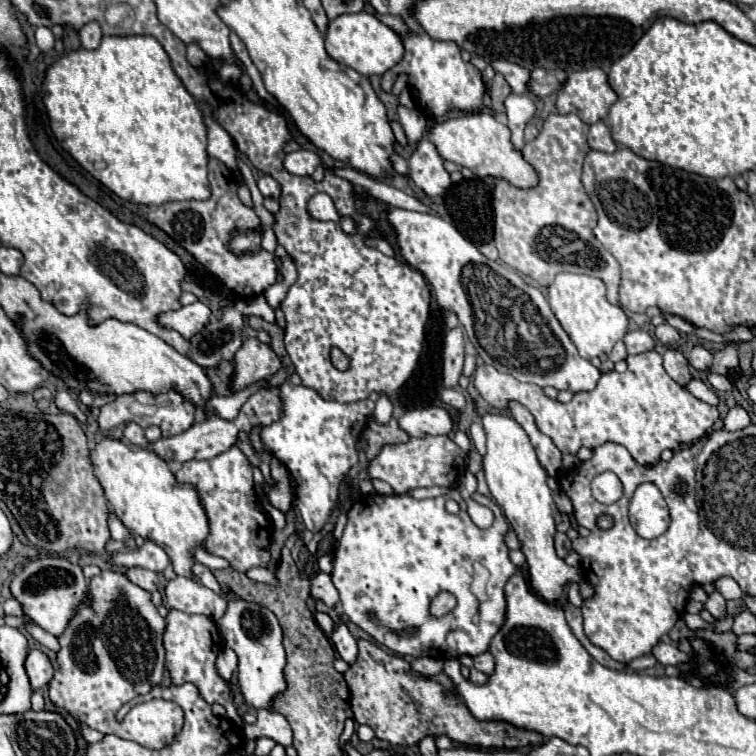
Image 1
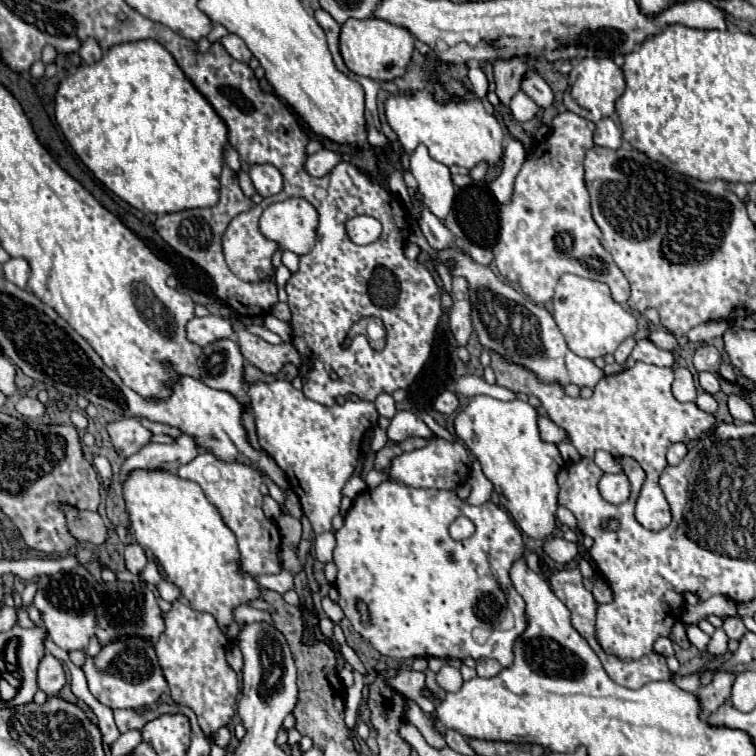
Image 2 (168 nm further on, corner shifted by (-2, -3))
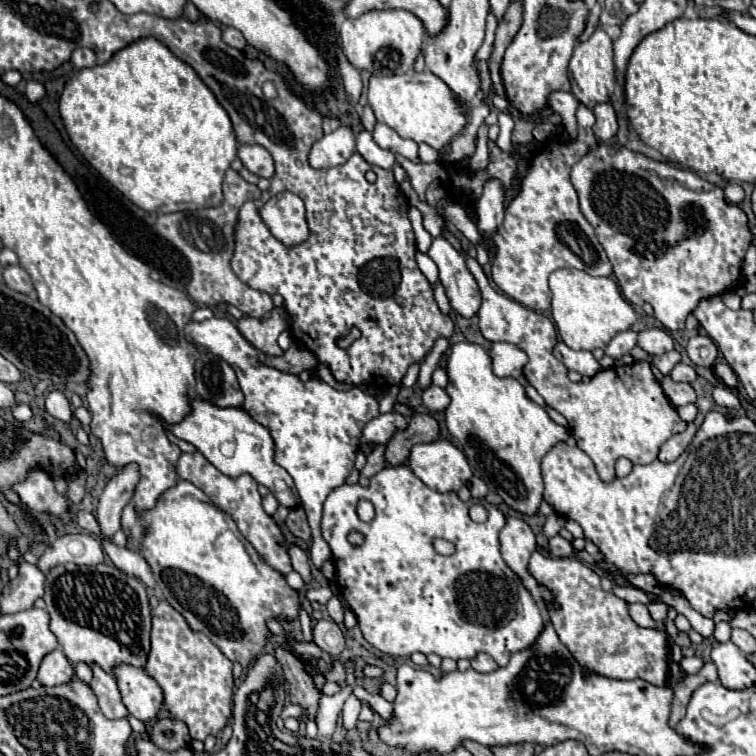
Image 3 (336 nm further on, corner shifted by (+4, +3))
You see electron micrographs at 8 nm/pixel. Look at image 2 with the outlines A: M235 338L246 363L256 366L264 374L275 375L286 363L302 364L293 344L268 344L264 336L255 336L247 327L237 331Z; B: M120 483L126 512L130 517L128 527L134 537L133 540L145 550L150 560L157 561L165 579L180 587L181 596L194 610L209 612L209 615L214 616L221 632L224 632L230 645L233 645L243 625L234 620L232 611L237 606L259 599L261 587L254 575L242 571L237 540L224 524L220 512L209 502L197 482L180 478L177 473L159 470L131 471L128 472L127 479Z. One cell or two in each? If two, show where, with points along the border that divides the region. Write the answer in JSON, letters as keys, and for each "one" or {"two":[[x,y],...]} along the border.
{"A":"one","B":"one"}

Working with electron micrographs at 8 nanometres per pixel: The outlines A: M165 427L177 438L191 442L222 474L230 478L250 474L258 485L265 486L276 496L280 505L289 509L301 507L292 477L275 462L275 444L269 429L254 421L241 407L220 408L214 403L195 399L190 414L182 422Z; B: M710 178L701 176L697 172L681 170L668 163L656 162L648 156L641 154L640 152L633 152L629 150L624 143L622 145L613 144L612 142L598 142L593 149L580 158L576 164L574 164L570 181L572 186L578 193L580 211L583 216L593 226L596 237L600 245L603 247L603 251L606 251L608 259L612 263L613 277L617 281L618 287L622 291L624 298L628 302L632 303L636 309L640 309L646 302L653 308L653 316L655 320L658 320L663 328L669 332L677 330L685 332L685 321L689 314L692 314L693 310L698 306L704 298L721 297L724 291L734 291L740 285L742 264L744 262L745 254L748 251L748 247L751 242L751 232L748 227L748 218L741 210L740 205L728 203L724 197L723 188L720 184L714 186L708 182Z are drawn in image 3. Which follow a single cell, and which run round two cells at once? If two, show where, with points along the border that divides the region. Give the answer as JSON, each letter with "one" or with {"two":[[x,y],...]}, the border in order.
{"A":"one","B":"one"}

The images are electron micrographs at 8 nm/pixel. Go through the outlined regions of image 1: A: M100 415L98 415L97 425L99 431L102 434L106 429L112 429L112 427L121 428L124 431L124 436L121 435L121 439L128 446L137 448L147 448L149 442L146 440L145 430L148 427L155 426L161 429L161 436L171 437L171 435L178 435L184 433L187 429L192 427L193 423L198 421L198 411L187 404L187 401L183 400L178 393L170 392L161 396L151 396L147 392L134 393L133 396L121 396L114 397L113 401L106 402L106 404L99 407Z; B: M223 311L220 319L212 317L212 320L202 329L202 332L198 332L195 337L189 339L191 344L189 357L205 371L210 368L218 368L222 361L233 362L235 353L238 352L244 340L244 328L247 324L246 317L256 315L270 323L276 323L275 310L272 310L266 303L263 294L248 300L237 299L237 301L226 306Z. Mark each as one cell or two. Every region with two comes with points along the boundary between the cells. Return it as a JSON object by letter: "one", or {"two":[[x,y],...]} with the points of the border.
{"A":{"two":[[121,428],[128,421],[132,421],[137,422],[145,429]]},"B":"one"}

